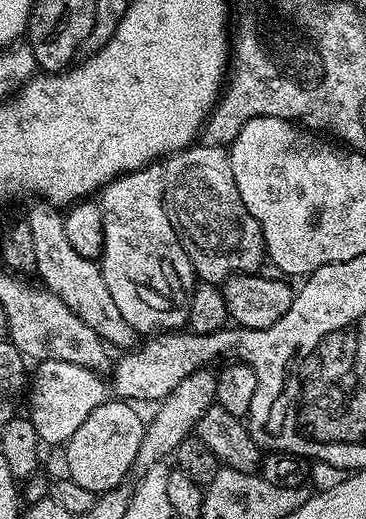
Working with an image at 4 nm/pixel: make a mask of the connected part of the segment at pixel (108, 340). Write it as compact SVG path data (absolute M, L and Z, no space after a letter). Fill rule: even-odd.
M39 203L25 214L27 225L33 231L33 248L37 254L35 273L38 280L61 302L69 307L73 314L80 316L108 346L116 345L119 351L127 351L136 344L135 328L125 323L125 315L117 303L113 303L113 295L109 295L109 287L105 287L102 268L95 261L85 259L73 251L63 226L64 214L54 205Z

